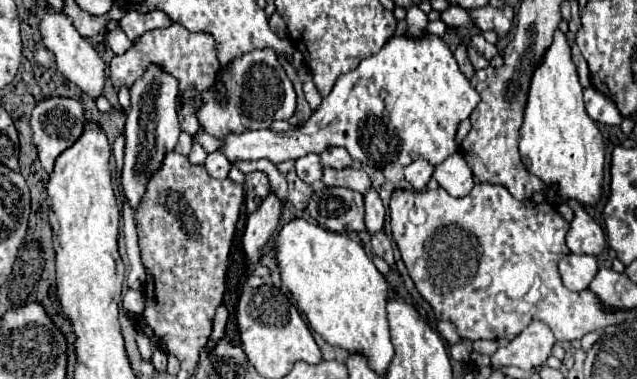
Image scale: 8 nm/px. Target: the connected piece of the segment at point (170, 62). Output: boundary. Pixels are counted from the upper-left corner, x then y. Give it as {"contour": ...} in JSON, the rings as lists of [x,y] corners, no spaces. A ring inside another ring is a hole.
{"contour":[[[173,23],[169,29],[155,29],[155,31],[147,31],[143,33],[137,43],[123,55],[115,55],[111,65],[109,65],[109,79],[113,83],[115,89],[119,89],[121,85],[131,87],[135,83],[135,79],[141,77],[141,73],[145,71],[145,67],[149,63],[157,63],[159,67],[163,67],[166,73],[173,75],[179,81],[179,91],[177,104],[181,107],[181,93],[187,87],[197,87],[197,89],[207,89],[217,71],[219,71],[219,59],[217,59],[217,49],[215,49],[215,41],[211,35],[207,33],[189,33],[183,25]]]}

